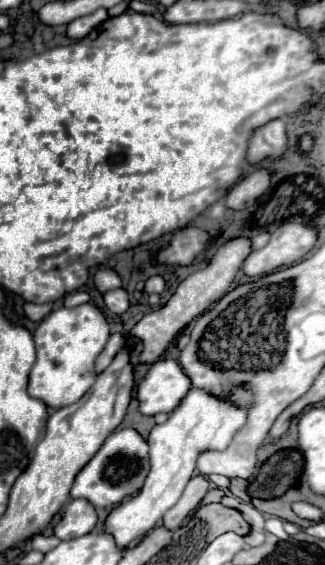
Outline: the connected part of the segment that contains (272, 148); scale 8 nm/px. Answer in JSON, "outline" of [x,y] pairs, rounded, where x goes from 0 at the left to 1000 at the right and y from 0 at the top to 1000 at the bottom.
{"outline":[[[840,211],[834,218],[815,218],[809,225],[772,235],[760,260],[760,285],[797,288],[828,274],[865,274],[877,260],[883,260],[877,218],[871,211]]]}

